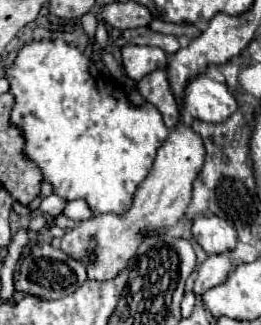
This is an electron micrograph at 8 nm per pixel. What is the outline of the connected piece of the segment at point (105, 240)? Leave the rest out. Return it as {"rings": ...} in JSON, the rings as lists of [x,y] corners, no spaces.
{"rings":[[[178,118],[176,126],[170,130],[166,142],[158,148],[150,174],[138,186],[138,190],[132,198],[132,206],[122,214],[102,214],[102,216],[92,216],[86,222],[80,222],[74,230],[64,234],[60,248],[80,262],[84,262],[86,254],[92,250],[96,254],[98,262],[86,264],[88,278],[92,278],[92,280],[114,278],[120,270],[126,268],[128,260],[134,256],[136,248],[140,246],[140,242],[142,242],[140,230],[152,230],[152,234],[166,232],[184,216],[184,212],[190,204],[190,198],[192,198],[194,182],[196,182],[198,174],[202,172],[204,156],[206,156],[206,152],[204,152],[204,144],[202,144],[200,136],[190,126],[186,126],[182,122],[182,118]]]}

